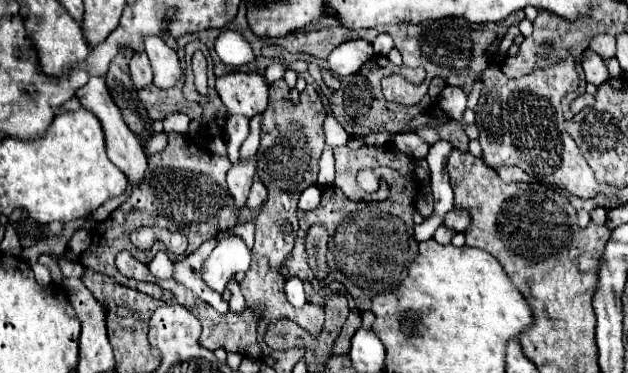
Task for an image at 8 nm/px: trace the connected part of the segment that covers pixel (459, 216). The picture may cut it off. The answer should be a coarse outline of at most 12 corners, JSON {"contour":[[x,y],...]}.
{"contour":[[452,209],[444,217],[444,225],[456,231],[466,231],[470,213]]}

